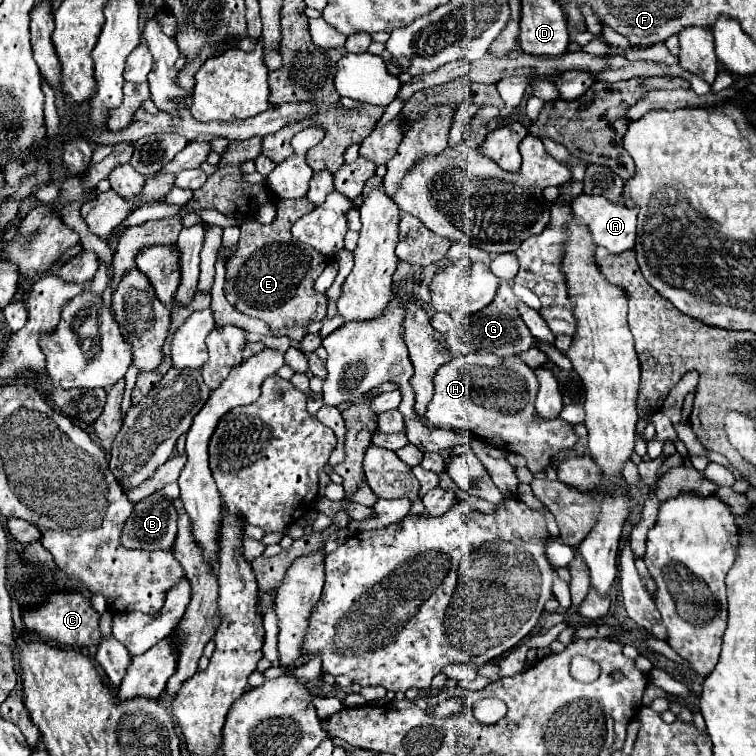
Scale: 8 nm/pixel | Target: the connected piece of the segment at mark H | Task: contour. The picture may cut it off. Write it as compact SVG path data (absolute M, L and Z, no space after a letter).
M464 355L442 365L434 375L434 397L424 411L424 419L438 425L450 425L472 431L480 441L500 447L506 453L518 453L528 459L532 473L542 473L552 459L578 441L574 427L564 419L542 419L536 409L538 381L534 371L520 357L494 359L494 367L484 355Z

